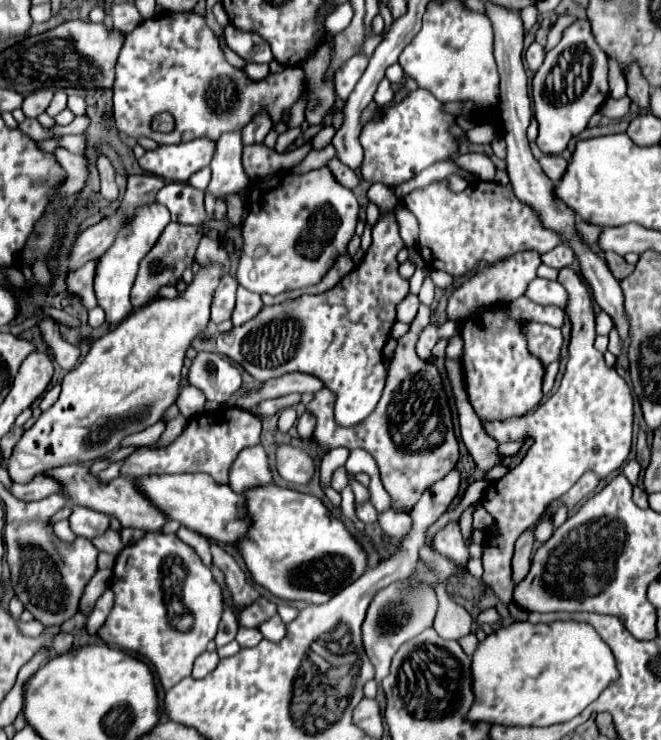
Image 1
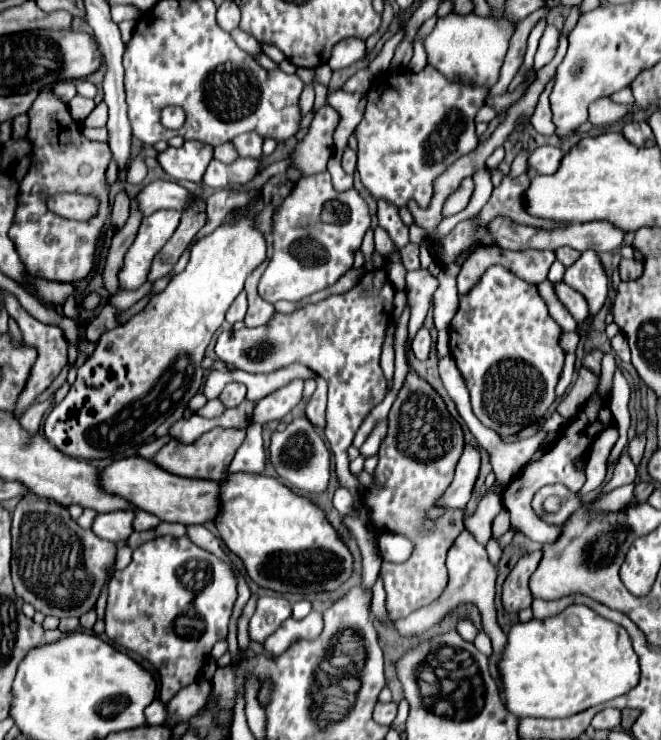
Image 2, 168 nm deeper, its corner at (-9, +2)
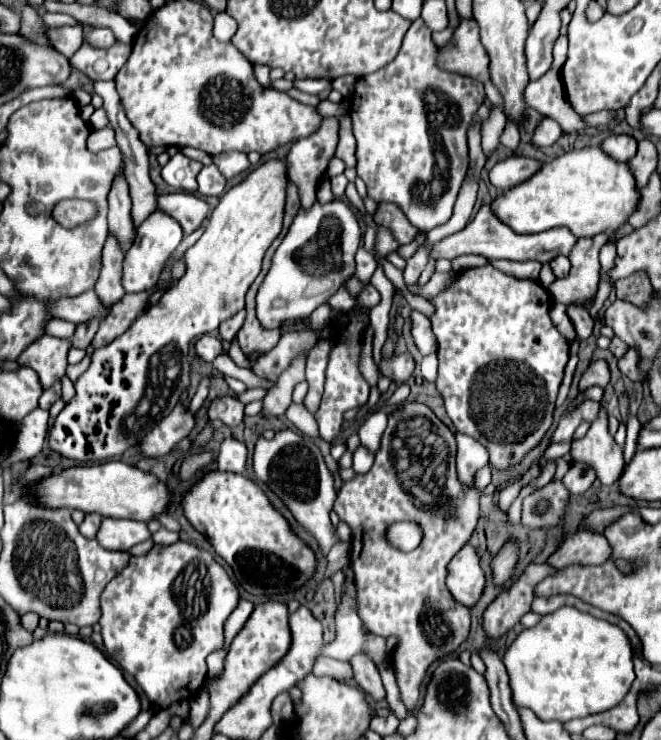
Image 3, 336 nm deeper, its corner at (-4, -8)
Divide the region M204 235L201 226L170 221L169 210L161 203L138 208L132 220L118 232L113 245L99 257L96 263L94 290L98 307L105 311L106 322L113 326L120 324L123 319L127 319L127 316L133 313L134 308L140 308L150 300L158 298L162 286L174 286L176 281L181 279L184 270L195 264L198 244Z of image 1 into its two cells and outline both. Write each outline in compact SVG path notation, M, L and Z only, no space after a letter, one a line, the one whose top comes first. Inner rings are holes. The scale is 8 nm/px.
M161 203L138 208L132 220L118 232L113 245L99 257L94 276L94 290L98 307L105 311L107 323L116 326L133 313L134 307L131 305L130 293L140 262L161 237L169 221L169 210Z
M169 221L169 224L167 224L167 227L161 233L161 237L159 237L153 248L140 262L130 293L131 305L134 308L140 308L150 300L158 298L162 286L174 286L176 281L181 279L184 270L195 264L198 244L204 235L205 233L203 233L201 226Z

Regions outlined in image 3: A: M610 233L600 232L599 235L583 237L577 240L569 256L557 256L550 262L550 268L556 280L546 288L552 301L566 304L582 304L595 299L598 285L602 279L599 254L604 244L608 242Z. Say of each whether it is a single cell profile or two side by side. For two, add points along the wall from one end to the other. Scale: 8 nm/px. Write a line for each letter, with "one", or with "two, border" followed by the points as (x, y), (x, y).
A: two, border (568, 256), (570, 262), (568, 274), (556, 279)

